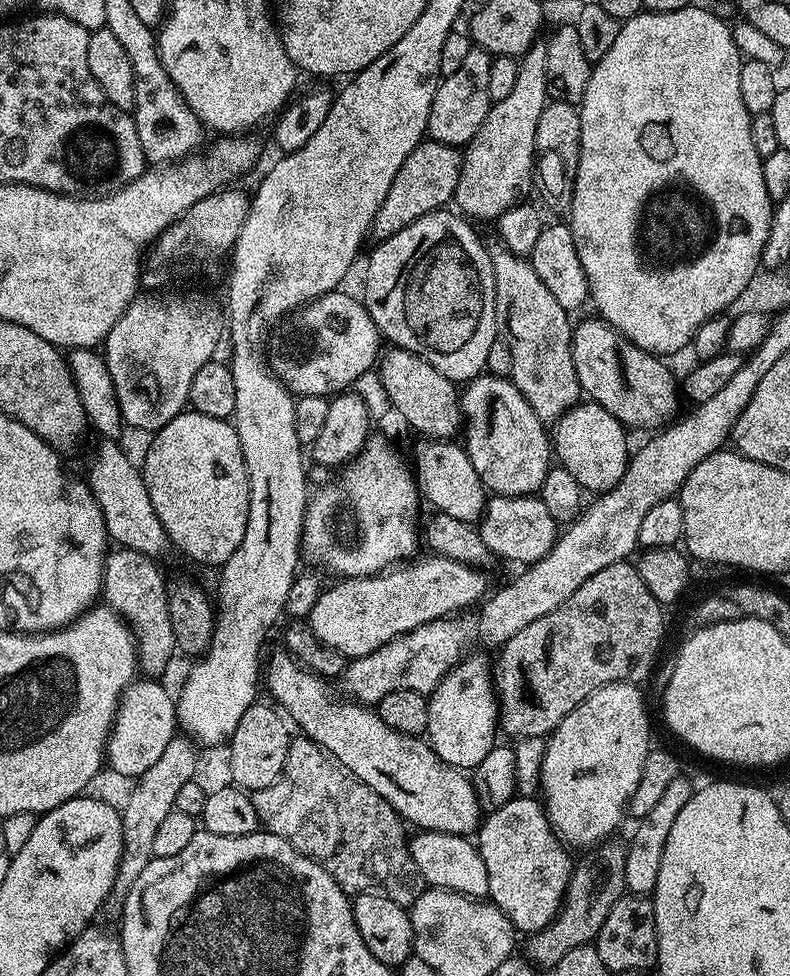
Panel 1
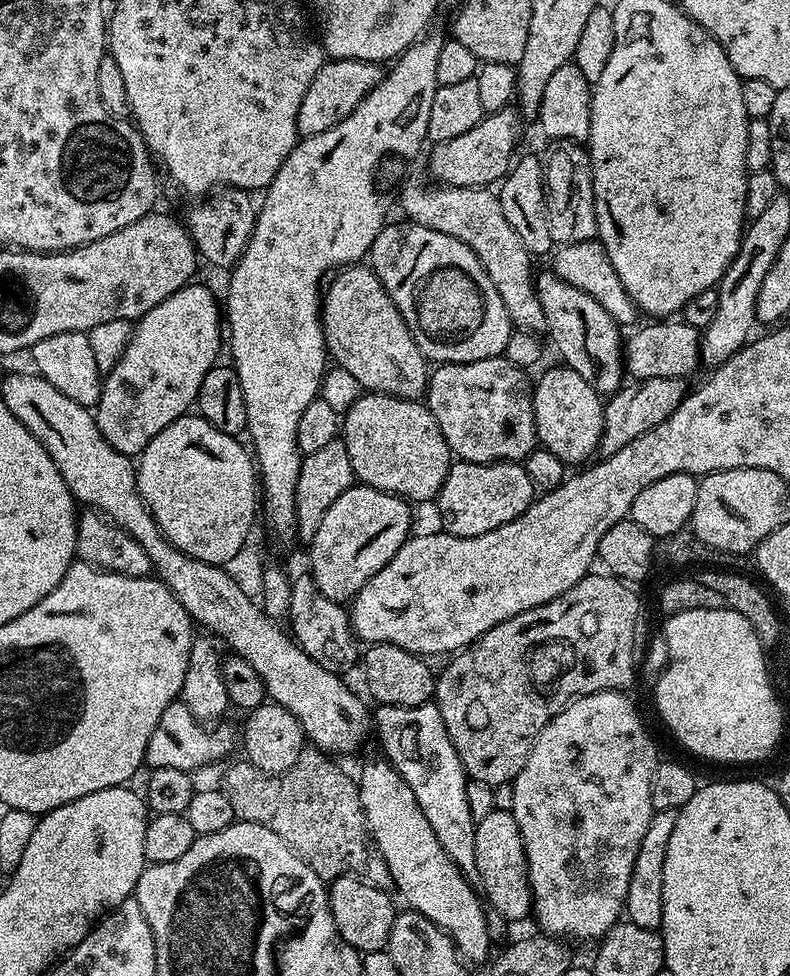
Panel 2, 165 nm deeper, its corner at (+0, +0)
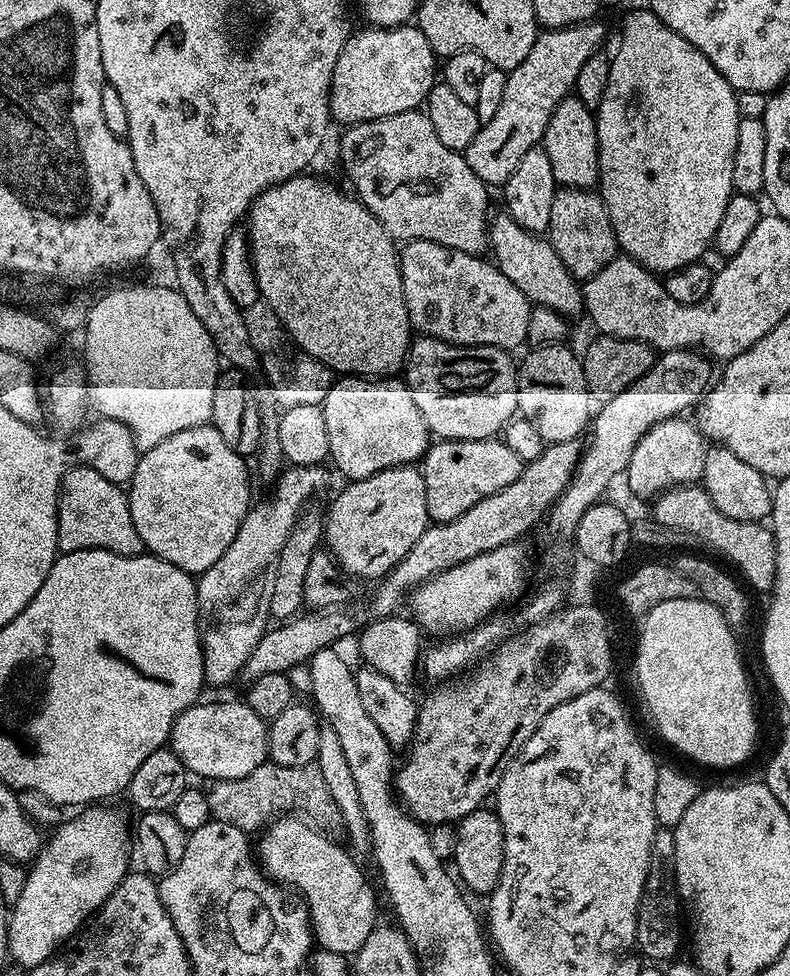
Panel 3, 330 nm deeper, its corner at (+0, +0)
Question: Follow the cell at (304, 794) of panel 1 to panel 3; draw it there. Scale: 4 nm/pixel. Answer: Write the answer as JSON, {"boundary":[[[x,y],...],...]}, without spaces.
{"boundary":[[[265,762],[250,770],[246,778],[211,781],[207,785],[206,793],[213,820],[238,826],[249,834],[263,829],[281,814],[299,814],[324,830],[341,827],[340,811],[338,806],[334,806],[334,798],[330,798],[330,790],[326,790],[322,770],[318,770],[316,763],[306,766],[278,766]]]}

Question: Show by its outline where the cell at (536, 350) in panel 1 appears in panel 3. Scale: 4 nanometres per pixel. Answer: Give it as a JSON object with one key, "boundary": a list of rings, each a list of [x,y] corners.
{"boundary":[[[427,111],[390,114],[386,118],[349,124],[343,132],[340,160],[344,163],[344,172],[352,179],[360,203],[372,211],[393,241],[429,240],[471,256],[489,251],[489,185],[484,184],[474,170],[470,170],[461,153],[442,146],[438,134],[434,134],[434,125],[430,123]]]}

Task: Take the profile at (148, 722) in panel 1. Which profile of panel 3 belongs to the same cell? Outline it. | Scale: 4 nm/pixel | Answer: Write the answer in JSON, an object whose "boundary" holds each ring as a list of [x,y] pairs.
{"boundary":[[[243,699],[224,700],[221,704],[204,704],[197,702],[185,710],[174,722],[170,747],[172,753],[183,762],[193,777],[205,776],[205,781],[233,780],[246,778],[250,770],[262,766],[268,760],[268,724]]]}

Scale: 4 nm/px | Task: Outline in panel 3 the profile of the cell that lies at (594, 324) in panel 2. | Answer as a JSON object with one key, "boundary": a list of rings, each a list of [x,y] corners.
{"boundary":[[[508,214],[493,215],[489,229],[490,256],[497,268],[522,294],[526,294],[528,303],[541,304],[565,316],[581,315],[584,312],[584,294],[576,277],[568,272],[567,266],[558,258],[543,235],[528,232]]]}

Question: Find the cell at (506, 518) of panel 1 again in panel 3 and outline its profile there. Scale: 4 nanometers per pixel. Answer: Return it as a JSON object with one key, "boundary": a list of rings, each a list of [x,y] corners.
{"boundary":[[[437,439],[422,457],[422,471],[426,482],[426,510],[432,524],[445,524],[468,510],[490,494],[498,494],[504,486],[510,486],[514,478],[518,478],[522,461],[510,446],[504,444],[503,439],[491,440],[442,440]]]}

